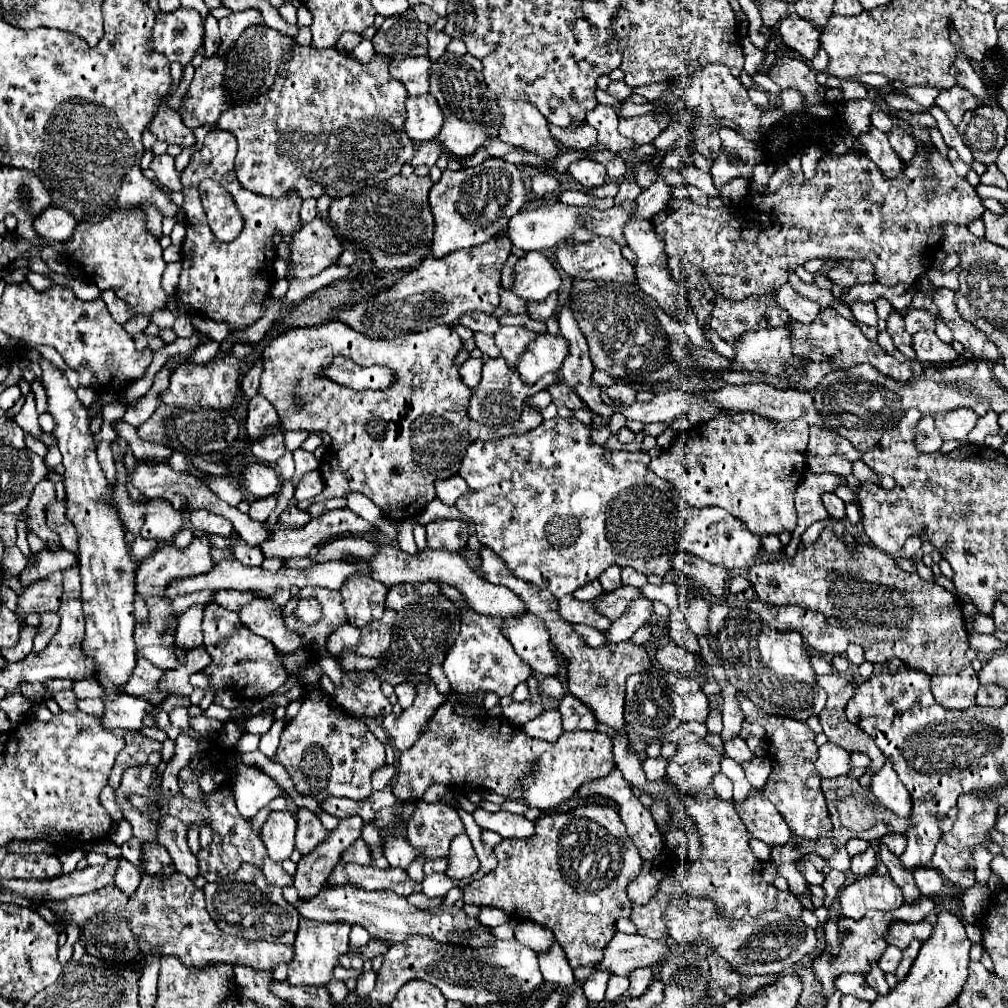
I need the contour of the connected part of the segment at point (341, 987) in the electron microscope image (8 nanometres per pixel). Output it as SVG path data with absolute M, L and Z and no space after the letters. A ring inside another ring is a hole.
M330 981L330 985L328 985L328 993L334 995L334 1001L340 1003L340 1001L346 999L346 995L348 995L346 983L344 983L344 981Z

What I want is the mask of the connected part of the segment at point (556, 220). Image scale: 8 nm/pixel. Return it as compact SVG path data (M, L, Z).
M556 201L554 205L542 205L534 211L516 213L508 225L508 237L510 237L512 245L516 245L524 251L552 249L552 247L558 247L558 243L562 243L566 237L570 237L574 243L584 243L596 235L608 237L622 247L627 244L623 228L628 220L629 214L622 207L598 211L594 207L570 207L570 205Z

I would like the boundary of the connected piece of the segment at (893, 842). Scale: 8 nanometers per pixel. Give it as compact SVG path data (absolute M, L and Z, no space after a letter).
M890 833L890 835L886 835L882 841L884 841L884 845L886 845L896 857L900 857L900 853L902 853L904 847L906 847L906 837L900 835L900 833Z

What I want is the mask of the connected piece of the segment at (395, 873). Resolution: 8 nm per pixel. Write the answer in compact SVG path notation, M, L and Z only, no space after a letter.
M338 863L328 879L330 885L346 885L354 883L358 887L364 887L368 891L376 889L388 889L398 895L412 895L422 891L422 883L416 883L408 877L408 873L400 867L388 867L388 869L376 869L370 865L342 865Z

